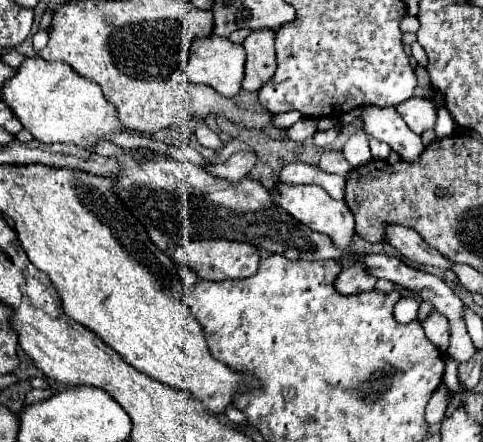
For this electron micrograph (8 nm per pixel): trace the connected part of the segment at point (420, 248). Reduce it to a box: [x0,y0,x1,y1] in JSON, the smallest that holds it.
[385,226,451,270]

